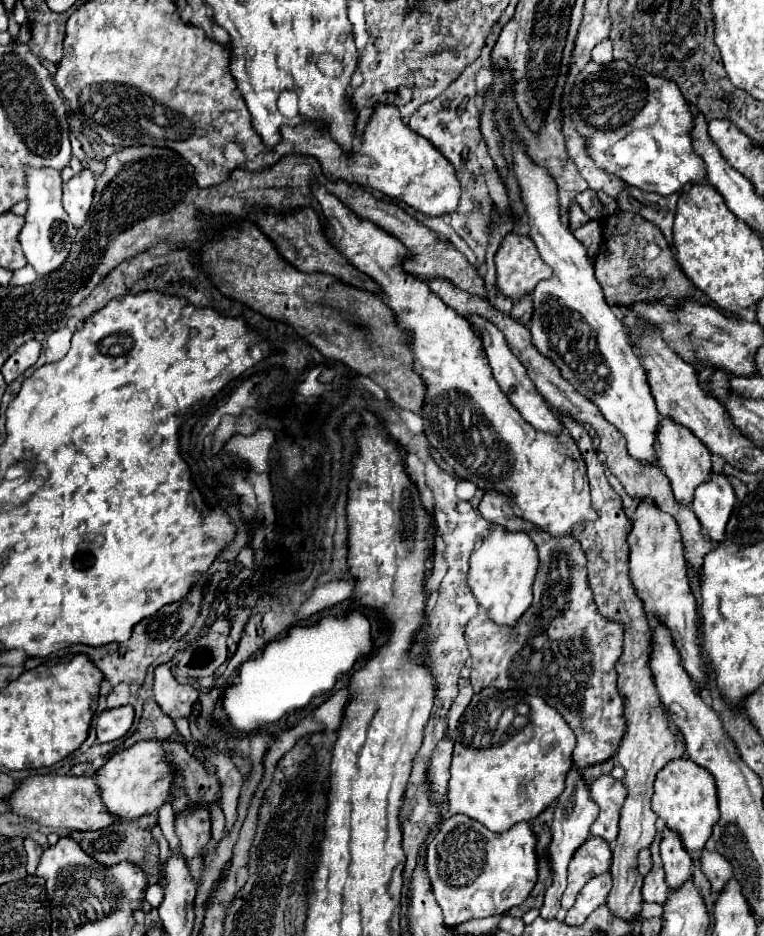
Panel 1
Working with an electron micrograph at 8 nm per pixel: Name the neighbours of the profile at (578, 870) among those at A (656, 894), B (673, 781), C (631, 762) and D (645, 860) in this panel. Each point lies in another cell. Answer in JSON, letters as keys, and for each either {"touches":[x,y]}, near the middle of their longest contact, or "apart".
{"A":"apart","B":"apart","C":{"touches":[611,858]},"D":"apart"}

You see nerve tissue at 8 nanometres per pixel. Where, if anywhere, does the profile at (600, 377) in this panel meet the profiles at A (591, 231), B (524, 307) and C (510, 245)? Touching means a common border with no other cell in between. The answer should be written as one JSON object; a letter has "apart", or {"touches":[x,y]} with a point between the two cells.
{"A":{"touches":[582,245]},"B":{"touches":[532,310]},"C":{"touches":[541,260]}}

